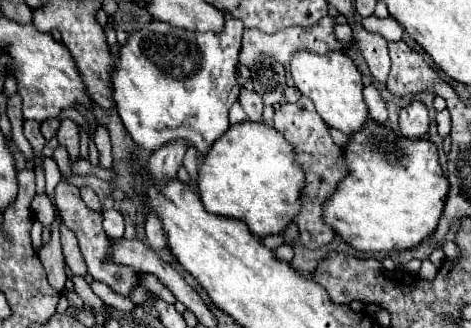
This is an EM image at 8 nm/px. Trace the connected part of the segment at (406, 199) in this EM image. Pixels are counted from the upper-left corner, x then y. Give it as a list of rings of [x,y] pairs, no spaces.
[[[368,119],[360,131],[350,135],[344,147],[344,157],[348,163],[348,173],[338,183],[336,191],[322,203],[322,213],[324,223],[330,225],[348,247],[360,253],[404,251],[434,233],[444,209],[448,179],[442,173],[442,167],[438,163],[438,147],[432,141],[408,139],[394,133],[388,125]]]

